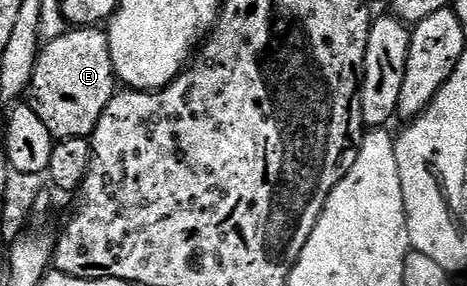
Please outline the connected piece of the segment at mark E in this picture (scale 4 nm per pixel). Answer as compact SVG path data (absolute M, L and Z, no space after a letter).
M74 26L60 38L41 45L29 91L34 92L34 113L48 126L55 141L91 137L116 91L116 77L109 54L109 39L98 26Z

